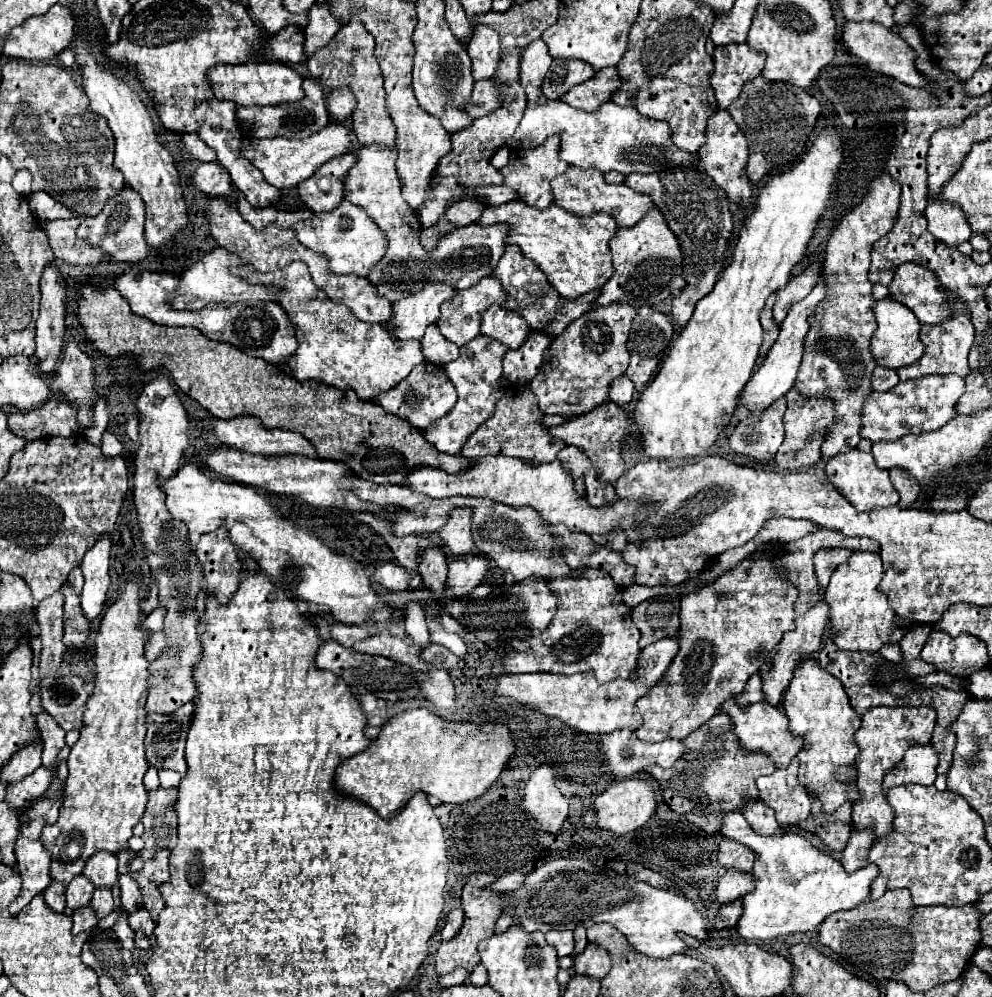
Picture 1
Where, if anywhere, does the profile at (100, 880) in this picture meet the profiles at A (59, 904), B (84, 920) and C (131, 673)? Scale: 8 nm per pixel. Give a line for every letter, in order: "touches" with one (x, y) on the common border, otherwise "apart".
A: apart
B: apart
C: touches (94, 854)

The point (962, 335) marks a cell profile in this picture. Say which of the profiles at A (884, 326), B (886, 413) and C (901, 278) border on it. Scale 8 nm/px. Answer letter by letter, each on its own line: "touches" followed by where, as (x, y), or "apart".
A: touches (922, 354)
B: touches (934, 374)
C: touches (945, 319)

